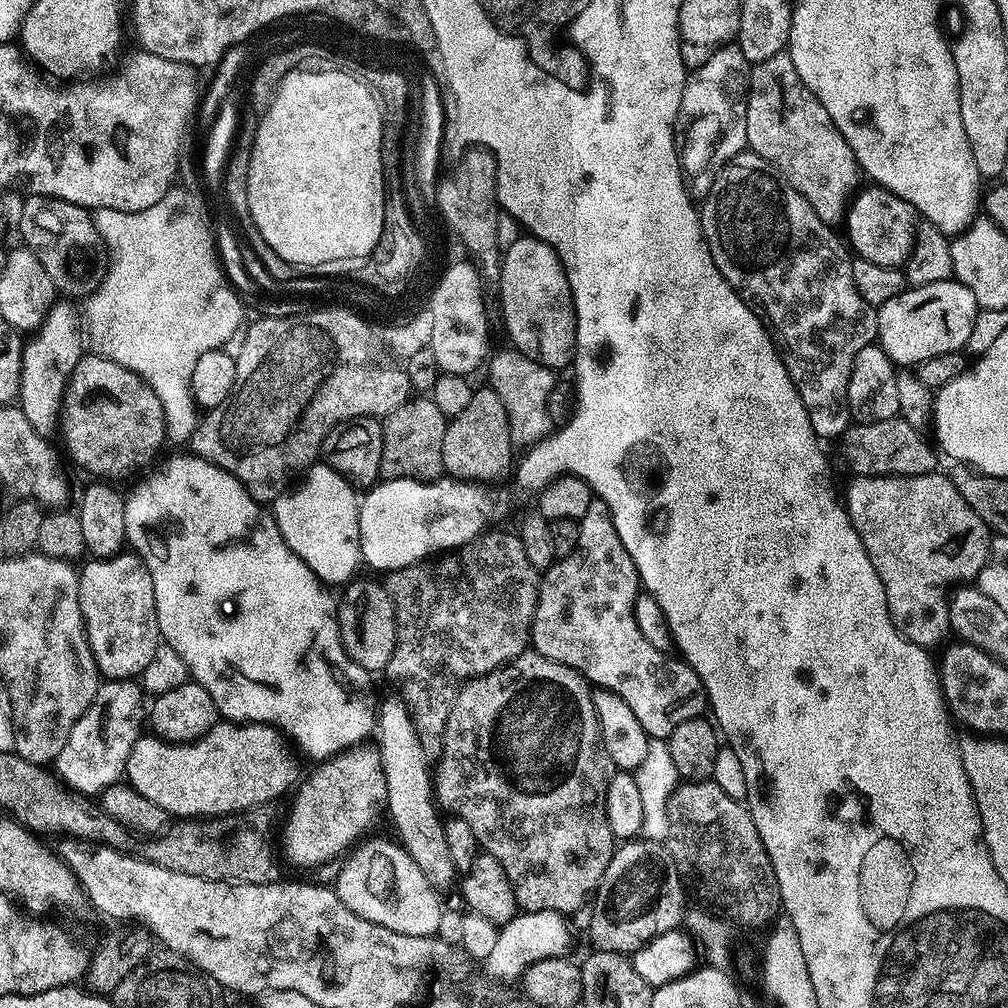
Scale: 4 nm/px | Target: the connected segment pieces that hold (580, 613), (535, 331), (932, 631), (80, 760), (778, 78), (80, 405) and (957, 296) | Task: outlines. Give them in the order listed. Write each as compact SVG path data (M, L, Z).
M593 498L590 506L586 509L586 514L578 523L580 526L578 530L578 546L569 556L557 559L556 563L551 564L540 577L540 593L536 603L536 613L532 619L531 647L538 654L542 654L546 658L550 658L559 664L564 664L566 667L580 673L588 681L589 685L606 688L614 694L618 694L618 698L622 698L622 702L626 702L626 706L630 706L631 712L638 717L638 722L642 722L642 730L646 730L646 734L650 738L667 738L670 734L674 734L674 729L679 724L697 719L703 713L700 711L705 711L704 681L698 678L696 671L683 659L658 650L658 646L650 646L650 642L644 637L642 630L638 630L638 622L634 618L634 606L636 605L637 596L641 595L642 585L638 570L634 566L634 558L630 558L630 554L626 554L626 546L622 546L622 538L618 538L618 530L614 530L613 505L607 500Z
M521 234L512 246L502 252L501 276L498 283L500 290L500 312L504 315L504 328L508 331L508 336L512 339L511 347L520 351L522 354L529 356L530 359L536 360L544 367L553 370L560 370L573 363L574 349L576 347L576 307L572 301L572 291L570 290L570 282L568 281L568 272L562 266L562 262L558 258L558 254L546 242L542 242L538 237L531 234Z
M934 471L917 476L856 476L848 484L848 493L843 493L842 496L842 503L848 510L850 522L854 526L854 530L858 530L858 538L862 538L862 546L866 546L866 554L870 554L870 562L874 562L874 570L878 570L878 578L882 578L882 590L886 590L886 602L896 630L910 642L929 650L936 650L936 647L939 649L949 639L947 636L950 636L952 626L948 609L950 593L957 586L967 585L979 577L988 562L988 554L992 547L992 536L986 522L982 522L982 518L978 518L978 514L974 514L974 510L970 510L970 502L966 502L966 498L962 498L962 494L958 494L954 482L947 475L940 475L939 471Z
M105 679L86 714L74 722L74 730L70 730L70 738L66 738L66 746L62 746L62 754L58 754L54 761L55 775L72 791L82 792L89 798L102 793L125 775L127 760L136 740L142 735L140 727L143 724L145 727L146 693L139 683L135 679Z
M787 51L774 54L774 58L766 58L761 64L751 65L748 77L748 105L746 106L746 138L748 139L748 148L757 152L766 162L770 162L772 167L788 181L788 184L794 186L794 190L798 190L798 194L802 194L802 198L806 198L806 202L810 202L810 206L814 206L814 214L818 214L818 218L822 218L822 222L833 226L845 223L846 209L858 188L856 183L862 180L860 166L854 158L854 150L850 150L846 138L842 138L838 126L834 126L830 114L826 114L826 106L822 106L822 102L818 102L818 98L814 98L814 94L806 86L806 82L802 82L802 78L798 76L798 70L794 70L794 62L789 58Z
M85 354L74 366L64 387L64 396L60 399L58 436L64 439L69 458L78 467L85 468L92 478L128 476L135 468L147 469L166 441L162 404L147 382L138 374L126 370L126 366L105 356Z
M959 280L930 282L930 286L909 287L901 296L876 308L876 335L880 349L897 366L915 366L934 354L959 352L967 345L978 315L974 294Z

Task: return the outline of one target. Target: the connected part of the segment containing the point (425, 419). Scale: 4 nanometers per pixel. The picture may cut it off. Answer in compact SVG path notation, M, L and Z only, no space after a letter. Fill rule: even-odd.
M409 398L383 417L382 460L384 480L423 480L431 482L445 475L442 462L442 438L446 438L449 417L434 406L431 398Z

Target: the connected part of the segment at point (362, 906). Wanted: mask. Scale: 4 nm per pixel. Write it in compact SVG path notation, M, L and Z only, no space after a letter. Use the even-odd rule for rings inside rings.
M395 839L367 840L341 866L334 883L336 897L354 914L386 926L386 930L411 936L436 936L442 905L436 897L437 889L418 870L418 862Z

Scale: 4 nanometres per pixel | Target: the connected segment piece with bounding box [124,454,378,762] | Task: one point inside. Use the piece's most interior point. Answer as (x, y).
(257, 629)

